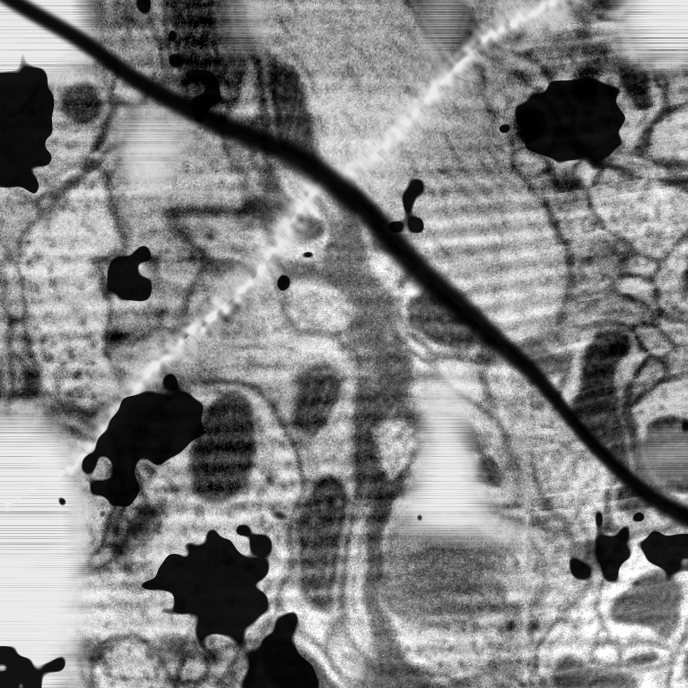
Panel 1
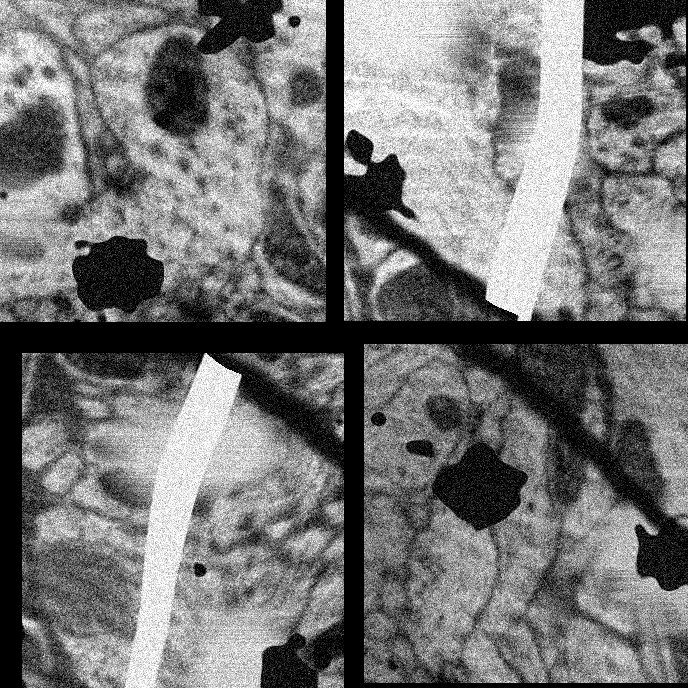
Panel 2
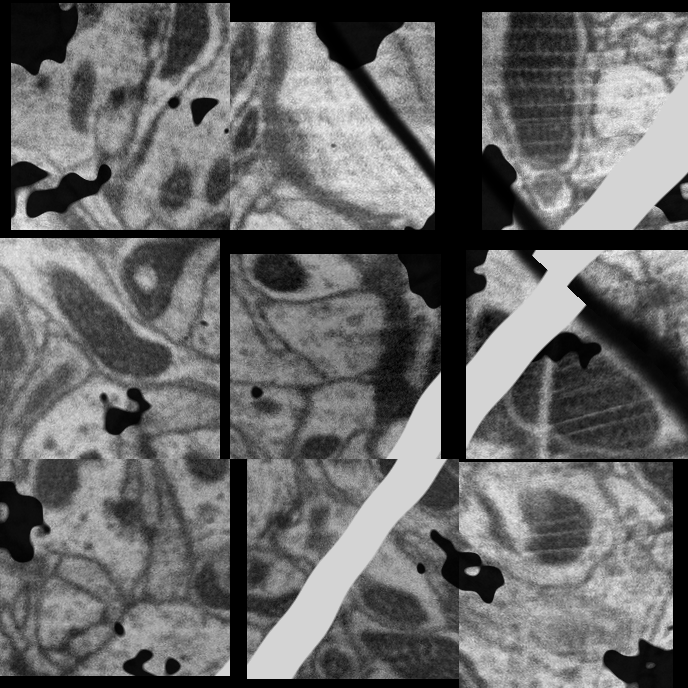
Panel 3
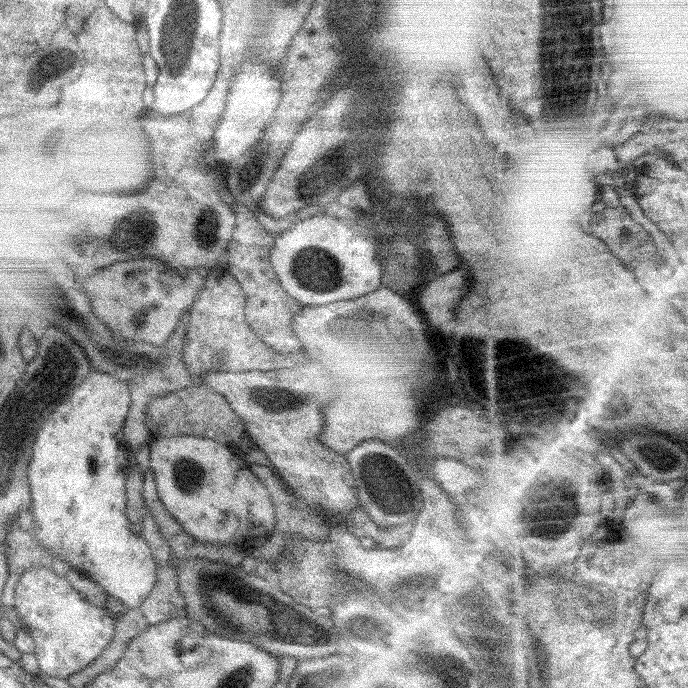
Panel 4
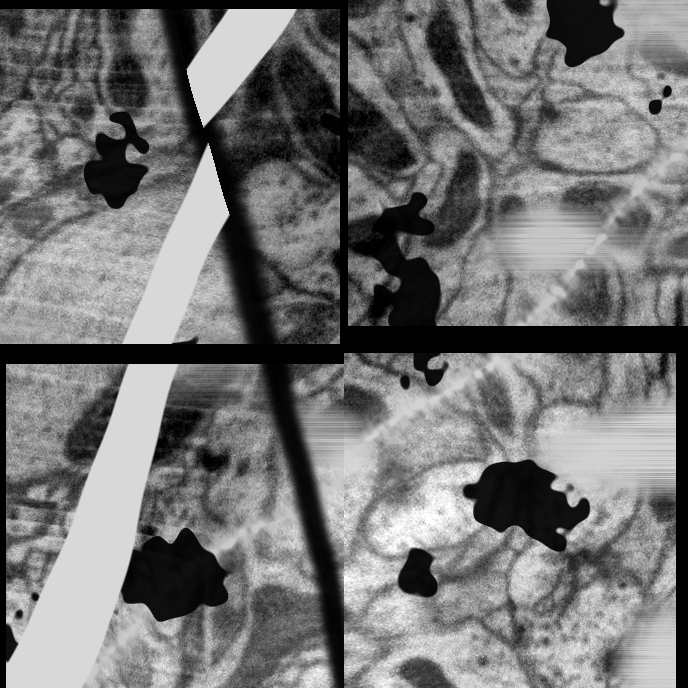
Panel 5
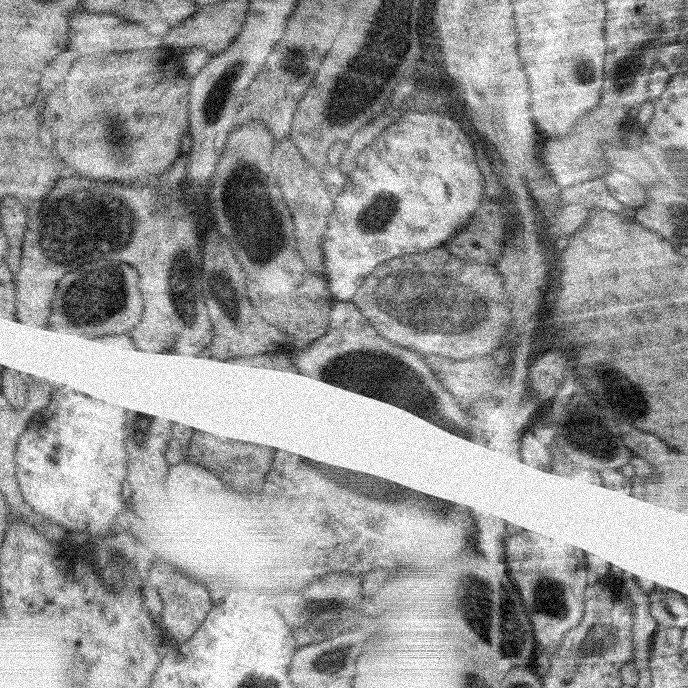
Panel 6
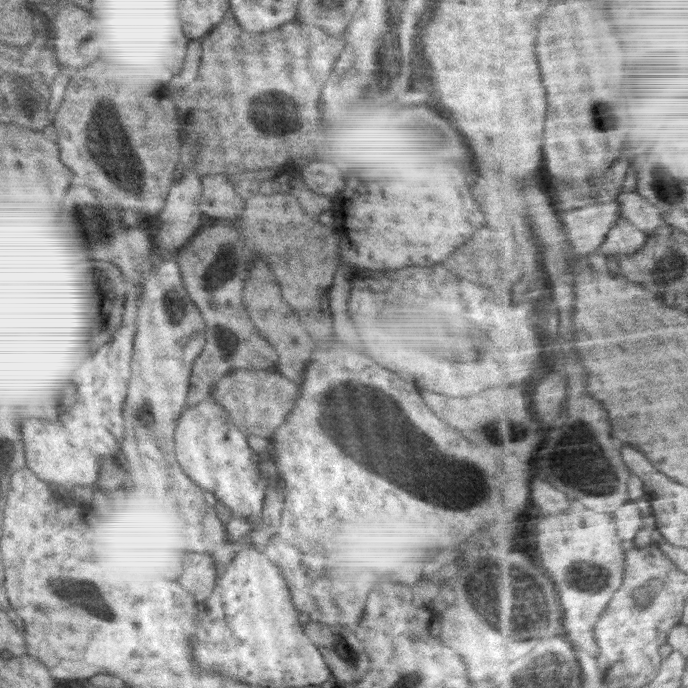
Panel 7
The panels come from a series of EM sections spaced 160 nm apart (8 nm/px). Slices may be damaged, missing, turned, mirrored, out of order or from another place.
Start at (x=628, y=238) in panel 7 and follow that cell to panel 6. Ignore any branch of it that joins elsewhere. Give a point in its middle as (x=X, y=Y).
(x=633, y=193)

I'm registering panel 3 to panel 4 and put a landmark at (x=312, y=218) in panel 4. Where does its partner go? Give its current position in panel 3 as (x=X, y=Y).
(x=276, y=211)

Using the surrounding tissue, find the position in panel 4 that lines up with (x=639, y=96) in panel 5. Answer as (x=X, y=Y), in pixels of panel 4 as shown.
(x=73, y=106)

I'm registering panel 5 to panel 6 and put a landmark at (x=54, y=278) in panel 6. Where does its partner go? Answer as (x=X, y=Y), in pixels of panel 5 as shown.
(x=639, y=262)

